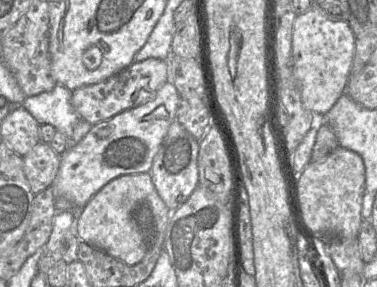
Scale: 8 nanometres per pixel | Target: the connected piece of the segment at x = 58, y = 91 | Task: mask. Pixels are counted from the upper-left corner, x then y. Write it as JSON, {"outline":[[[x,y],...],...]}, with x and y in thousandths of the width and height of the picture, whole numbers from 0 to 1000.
{"outline":[[[149,293],[135,317],[69,338],[56,362],[56,369],[80,394],[103,436],[138,436],[151,460],[164,463],[180,491],[180,512],[188,498],[194,449],[202,429],[212,418],[207,394],[191,369],[188,334],[191,317],[159,293]]]}

